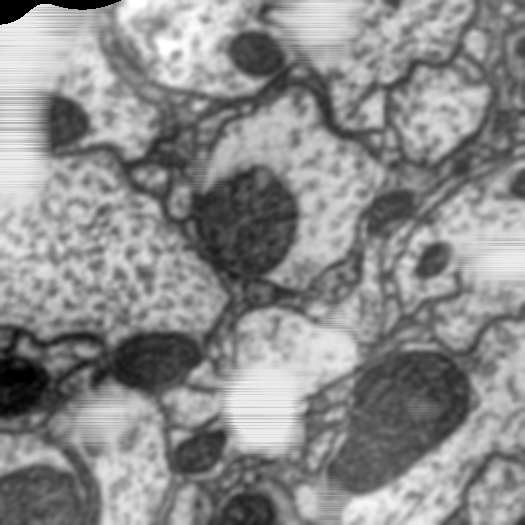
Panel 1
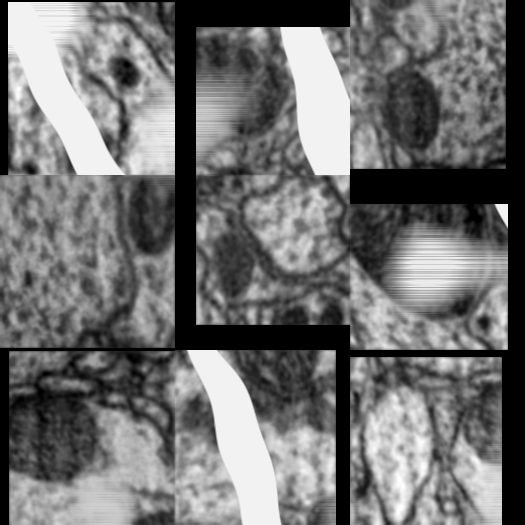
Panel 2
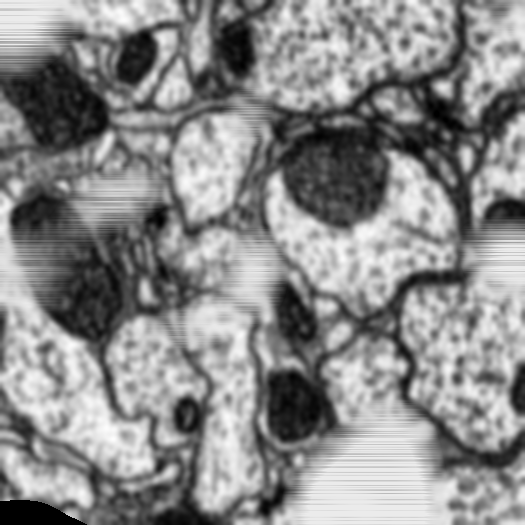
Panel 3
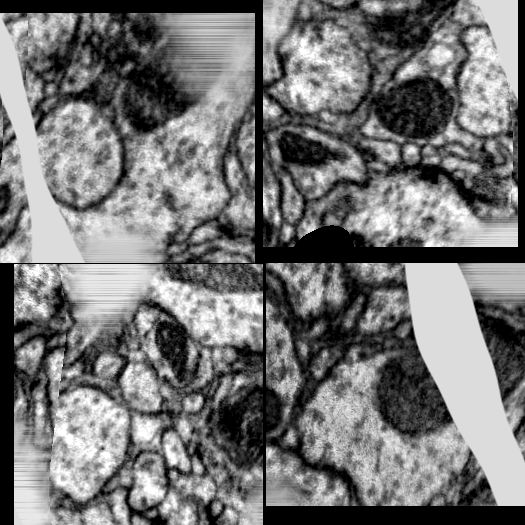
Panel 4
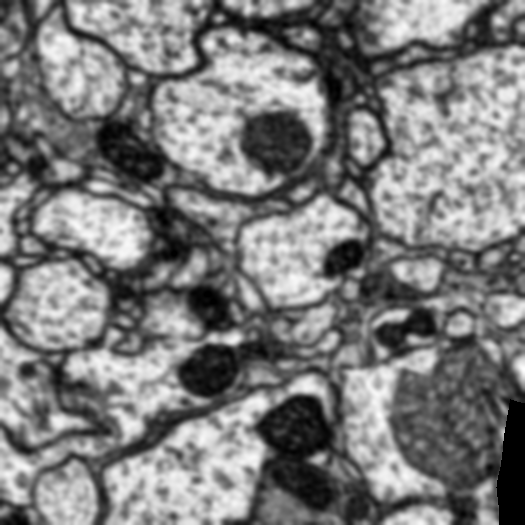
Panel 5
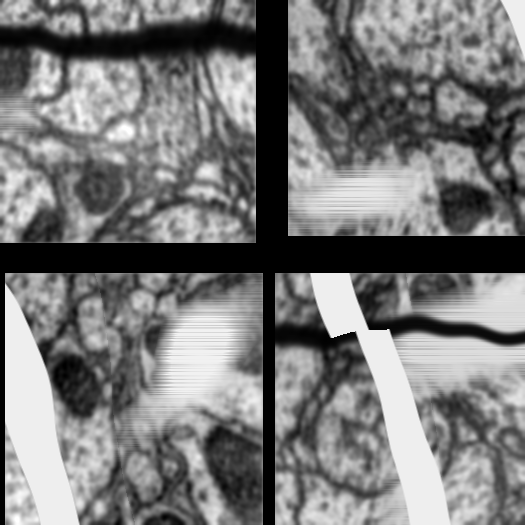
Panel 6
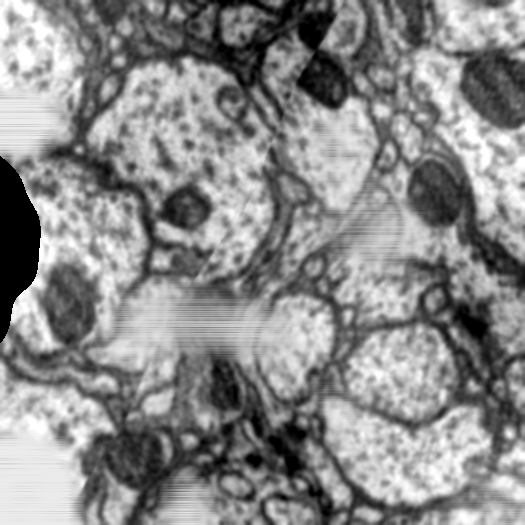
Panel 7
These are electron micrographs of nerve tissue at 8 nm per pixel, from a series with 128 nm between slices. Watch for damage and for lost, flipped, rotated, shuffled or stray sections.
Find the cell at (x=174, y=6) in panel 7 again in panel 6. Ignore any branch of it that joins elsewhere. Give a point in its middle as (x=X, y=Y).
(x=397, y=88)

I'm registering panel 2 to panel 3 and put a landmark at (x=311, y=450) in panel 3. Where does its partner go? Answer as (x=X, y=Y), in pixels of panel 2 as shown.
(x=260, y=301)

